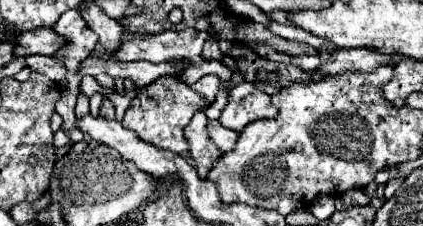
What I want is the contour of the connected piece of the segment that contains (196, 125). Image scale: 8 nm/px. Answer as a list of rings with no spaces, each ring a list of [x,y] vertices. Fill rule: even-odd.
[[[197,110],[195,116],[191,118],[191,122],[183,128],[187,144],[189,144],[189,154],[195,162],[197,172],[201,174],[201,178],[205,178],[205,174],[209,172],[213,160],[217,160],[221,156],[221,150],[217,150],[207,134],[205,134],[205,124],[207,124],[207,116],[203,110]]]

